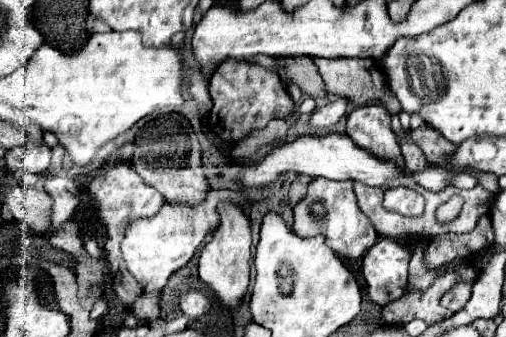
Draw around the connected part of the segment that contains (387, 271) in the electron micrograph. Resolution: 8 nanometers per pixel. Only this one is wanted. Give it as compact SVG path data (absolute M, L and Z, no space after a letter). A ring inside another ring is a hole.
M379 239L363 259L367 293L373 303L387 305L407 289L407 267L411 249L395 239Z

